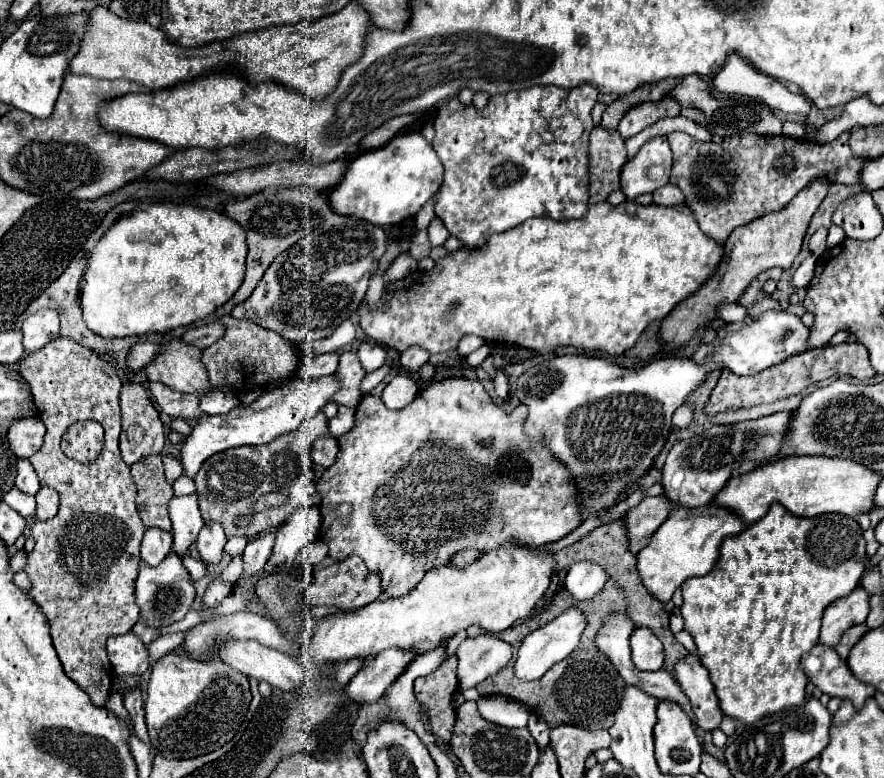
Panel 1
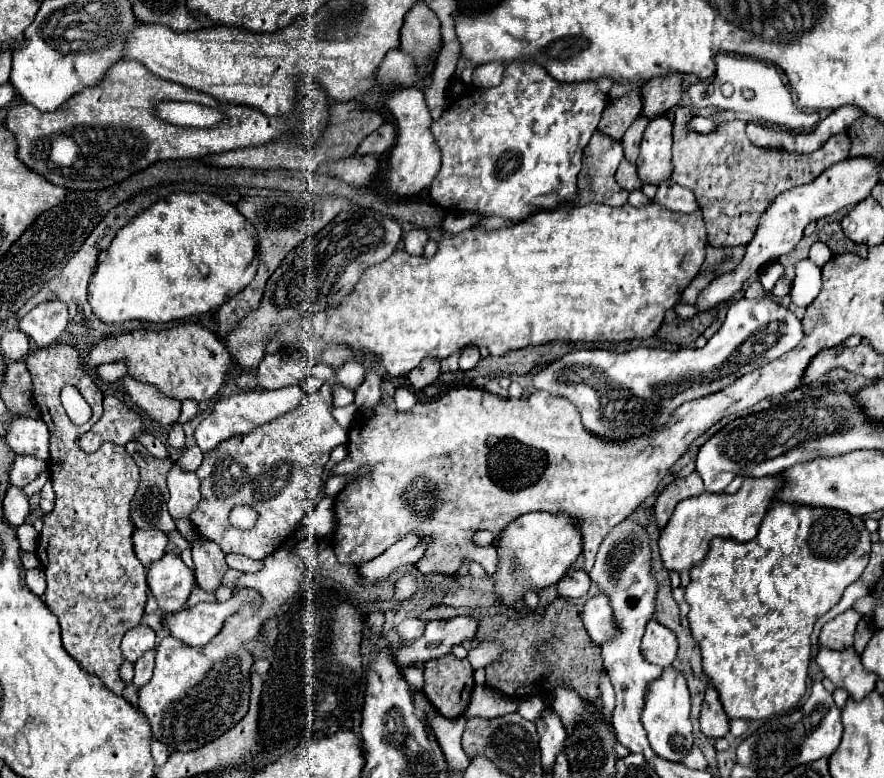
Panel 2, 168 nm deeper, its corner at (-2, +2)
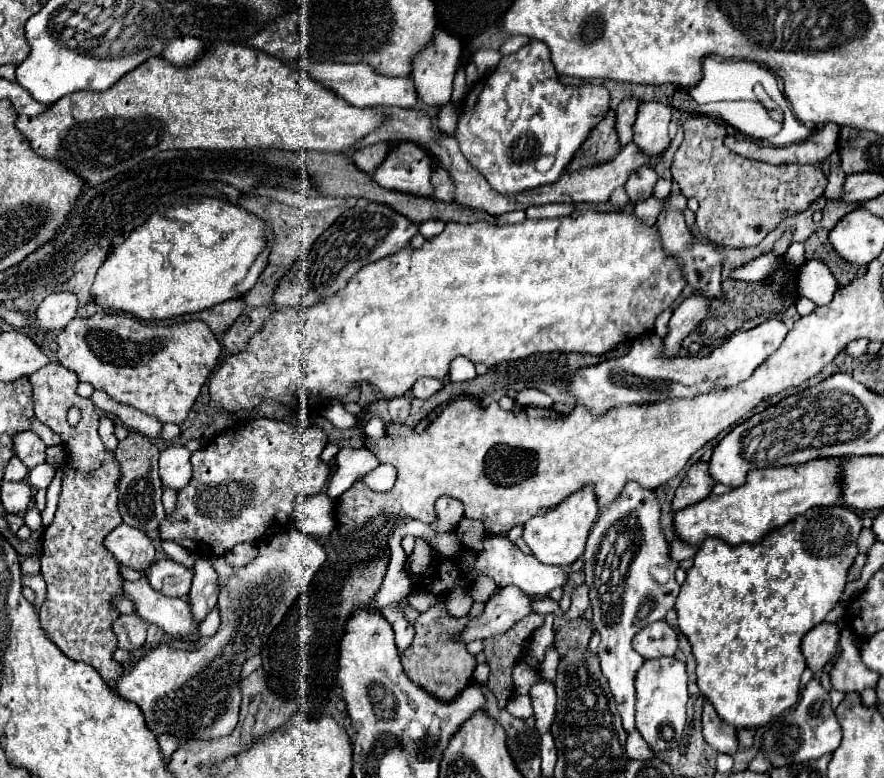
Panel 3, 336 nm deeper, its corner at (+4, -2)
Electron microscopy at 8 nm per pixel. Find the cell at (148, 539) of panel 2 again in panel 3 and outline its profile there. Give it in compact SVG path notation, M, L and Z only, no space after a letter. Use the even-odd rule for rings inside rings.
M120 523L108 537L104 539L104 547L116 557L120 565L128 565L136 571L144 571L154 561L152 541L144 531L136 531L126 523Z

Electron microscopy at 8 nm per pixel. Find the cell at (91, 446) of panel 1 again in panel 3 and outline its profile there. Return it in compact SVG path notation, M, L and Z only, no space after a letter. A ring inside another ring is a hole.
M102 417L102 419L100 419L98 433L100 433L102 443L106 443L106 449L108 449L108 451L116 451L118 439L116 439L116 435L114 435L114 423L112 423L108 417Z

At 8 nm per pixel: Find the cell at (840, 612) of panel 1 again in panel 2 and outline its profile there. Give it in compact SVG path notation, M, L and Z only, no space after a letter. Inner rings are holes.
M854 609L844 611L842 615L838 615L836 619L832 619L830 623L826 623L820 631L820 645L826 649L846 649L852 645L854 641L854 631L858 621L862 619L862 615Z

